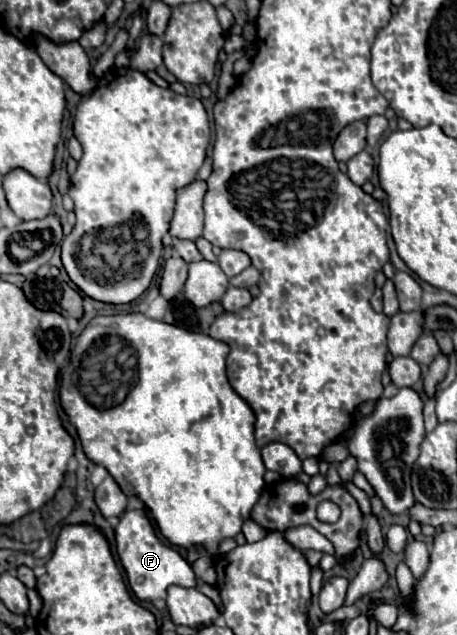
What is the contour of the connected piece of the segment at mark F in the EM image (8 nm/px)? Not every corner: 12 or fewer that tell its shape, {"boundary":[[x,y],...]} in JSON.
{"boundary":[[149,509],[125,511],[117,555],[141,601],[195,587],[187,559],[165,545]]}

